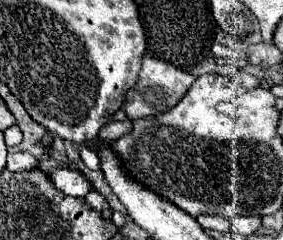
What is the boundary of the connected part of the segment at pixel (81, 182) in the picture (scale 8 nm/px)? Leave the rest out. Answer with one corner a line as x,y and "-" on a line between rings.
66,166
52,170
50,180
60,192
64,192
66,196
74,196
74,198
84,198
92,190
92,184
80,172
70,170

